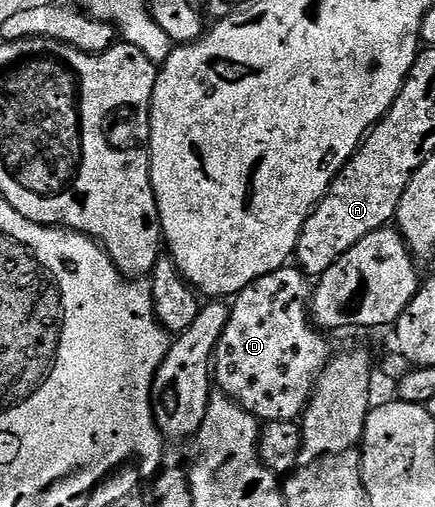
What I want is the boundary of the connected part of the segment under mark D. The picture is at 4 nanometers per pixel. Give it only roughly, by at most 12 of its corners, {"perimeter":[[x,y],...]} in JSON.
{"perimeter":[[311,276],[233,298],[212,364],[261,422],[301,420],[332,358]]}

